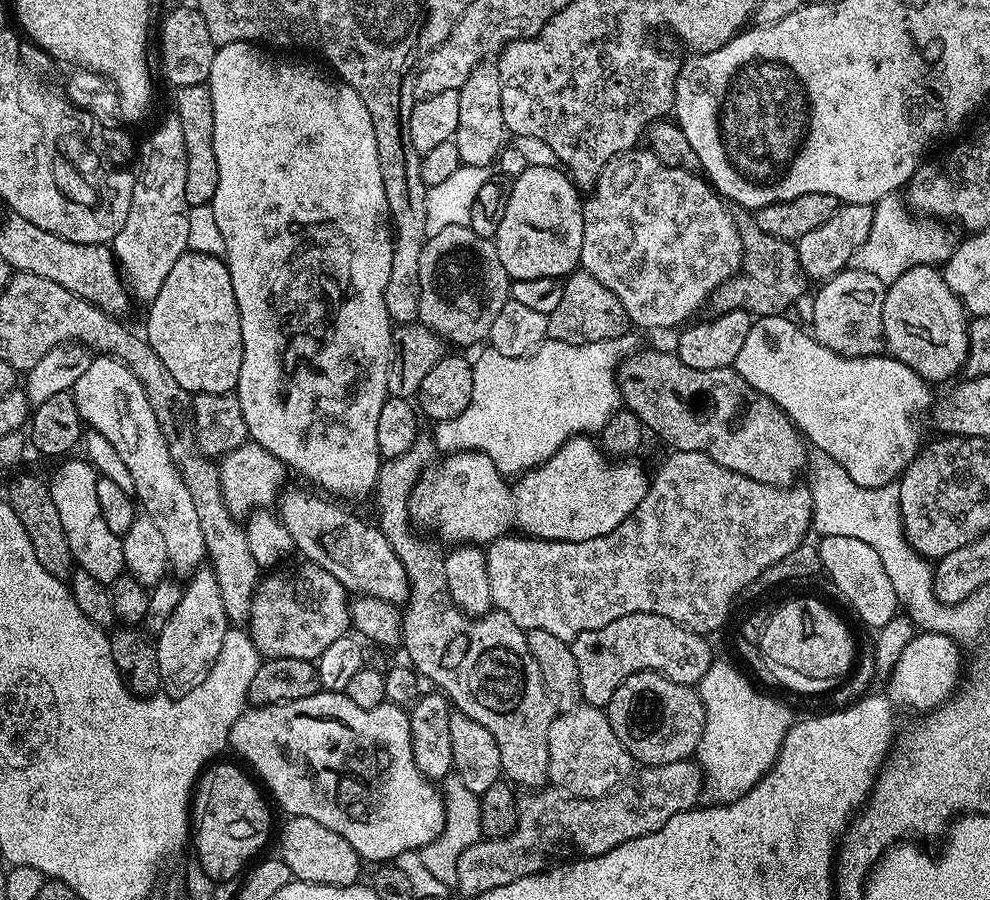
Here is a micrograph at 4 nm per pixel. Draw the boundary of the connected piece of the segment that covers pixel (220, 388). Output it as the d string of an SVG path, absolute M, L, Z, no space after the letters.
M193 251L184 252L182 258L174 262L170 274L166 274L162 290L158 290L147 308L148 321L144 324L143 335L154 353L162 358L163 365L174 374L175 381L180 386L191 394L231 393L235 389L238 374L242 370L242 326L228 266L221 257Z

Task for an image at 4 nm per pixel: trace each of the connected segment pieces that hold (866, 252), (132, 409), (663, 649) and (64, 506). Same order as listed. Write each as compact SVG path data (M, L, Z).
M897 193L884 195L882 199L876 201L873 208L875 214L874 223L870 230L870 237L867 238L867 242L863 243L851 255L850 268L873 274L879 281L889 284L900 278L906 270L912 269L914 265L930 265L935 267L947 263L947 260L952 254L953 245L951 243L948 244L948 236L945 230L942 229L945 227L923 228L917 221L919 219L909 211L906 211L905 201Z
M100 354L92 359L86 374L78 378L70 391L76 400L81 421L91 431L102 434L102 438L118 450L122 462L126 462L126 470L130 470L130 478L134 478L134 496L143 515L148 516L162 533L171 571L195 572L205 563L208 554L206 538L202 538L202 525L198 523L194 498L190 498L190 490L186 490L182 474L172 464L170 450L141 382L121 359Z
M649 612L626 614L610 622L610 626L578 634L571 645L574 662L578 662L583 703L607 709L614 698L614 690L618 690L620 683L635 672L661 672L679 684L699 685L714 659L711 646L704 640L707 639L701 633Z
M64 458L59 461L60 464L52 472L51 478L47 481L50 490L50 498L54 498L54 506L58 509L58 514L62 521L62 530L66 530L66 538L70 546L70 554L75 567L81 572L90 574L98 578L98 582L111 586L122 575L125 575L124 555L122 554L122 539L106 526L106 521L102 518L102 509L98 503L98 473L87 459L72 460L73 458Z

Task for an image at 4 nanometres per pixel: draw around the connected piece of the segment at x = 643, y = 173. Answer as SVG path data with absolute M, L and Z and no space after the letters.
M633 150L610 158L583 206L580 268L594 274L606 290L618 294L635 327L637 324L640 328L679 329L687 325L695 317L692 315L709 303L713 293L740 271L744 262L740 230L729 205L716 189L703 175L666 166L650 151Z

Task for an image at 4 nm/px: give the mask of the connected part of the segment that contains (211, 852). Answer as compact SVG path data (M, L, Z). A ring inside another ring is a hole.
M220 763L205 768L194 789L194 854L202 870L206 870L206 874L217 882L235 881L253 863L254 858L261 855L259 852L272 832L269 801L257 781L239 763Z

